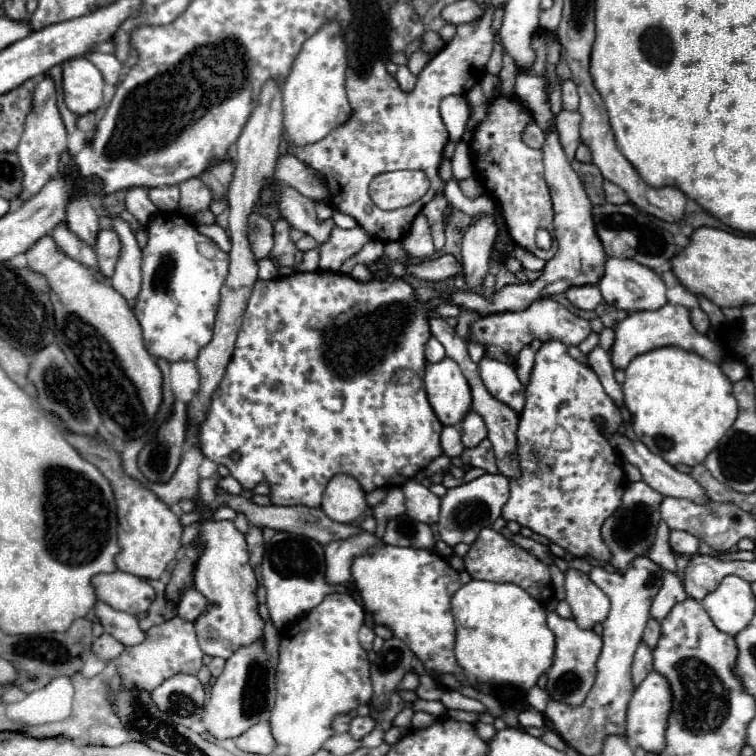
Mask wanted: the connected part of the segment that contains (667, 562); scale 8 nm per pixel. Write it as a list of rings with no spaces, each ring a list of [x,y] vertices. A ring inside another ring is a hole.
[[[661,521],[659,527],[657,527],[655,545],[649,551],[649,559],[653,563],[657,563],[659,567],[667,569],[667,571],[675,571],[675,555],[673,555],[671,547],[669,547],[669,533],[671,533],[671,529],[667,527],[667,523]]]

